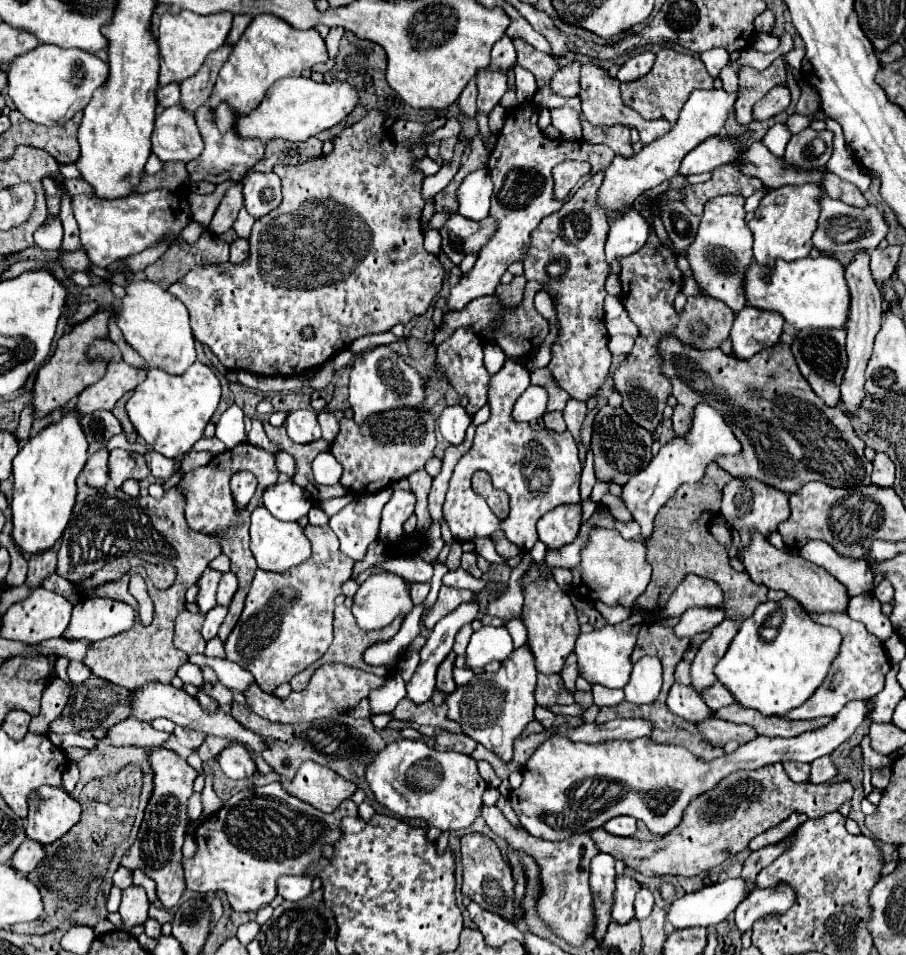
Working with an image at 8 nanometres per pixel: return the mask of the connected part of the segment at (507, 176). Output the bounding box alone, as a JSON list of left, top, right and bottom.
[447,104,615,310]

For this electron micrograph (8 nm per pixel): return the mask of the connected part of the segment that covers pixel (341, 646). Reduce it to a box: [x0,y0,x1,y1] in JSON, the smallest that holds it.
[289,606,403,690]

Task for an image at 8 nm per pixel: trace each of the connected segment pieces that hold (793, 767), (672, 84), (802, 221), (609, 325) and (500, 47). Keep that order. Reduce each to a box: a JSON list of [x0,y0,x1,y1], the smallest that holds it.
[[783,762,811,784],[621,48,713,124],[749,184,823,268],[605,312,639,338],[491,36,517,72]]

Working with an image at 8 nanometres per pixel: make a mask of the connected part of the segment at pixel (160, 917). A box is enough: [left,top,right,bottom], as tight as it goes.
[149,904,173,924]

